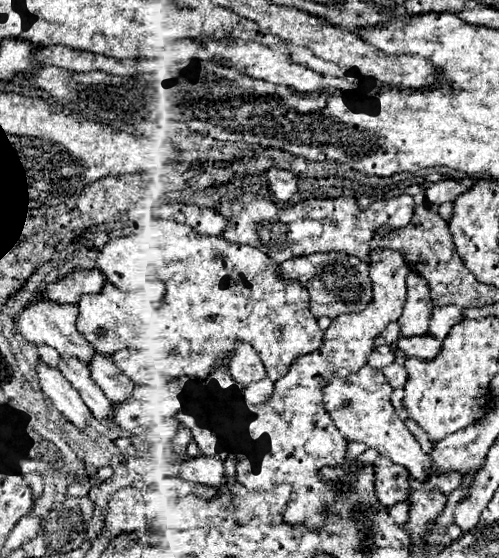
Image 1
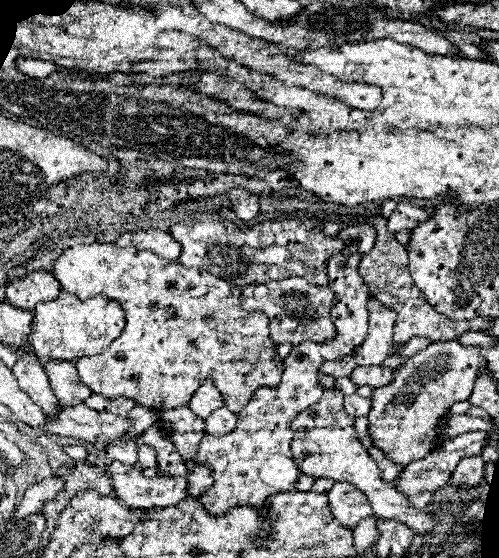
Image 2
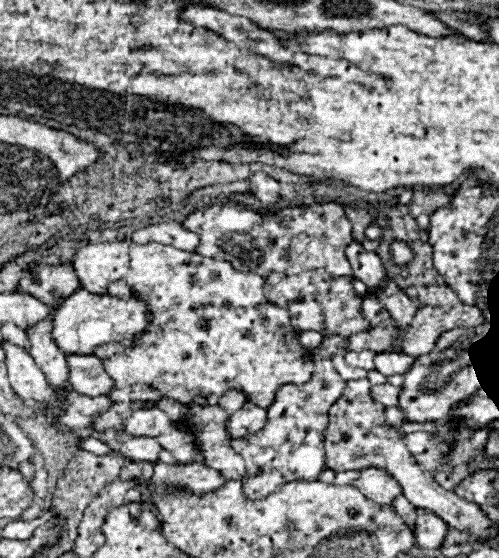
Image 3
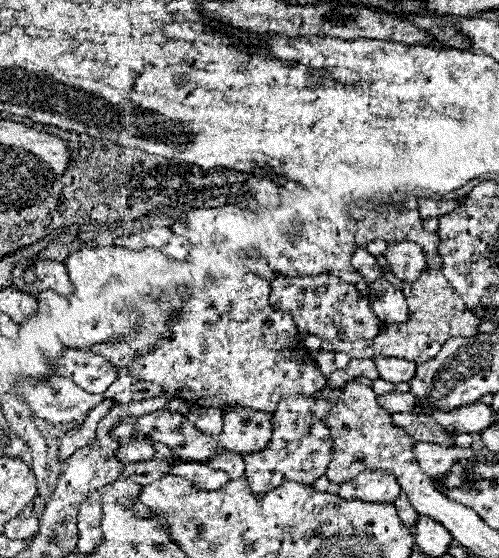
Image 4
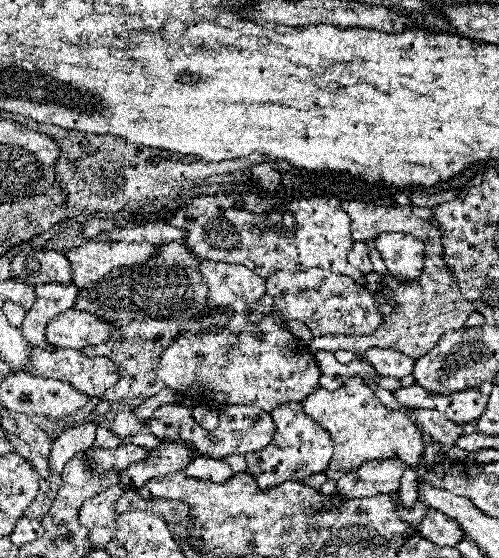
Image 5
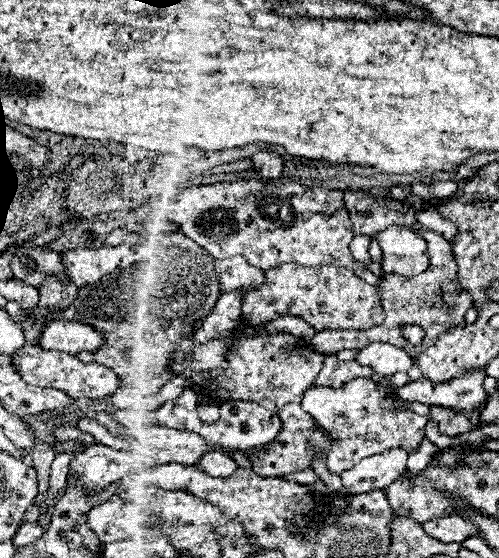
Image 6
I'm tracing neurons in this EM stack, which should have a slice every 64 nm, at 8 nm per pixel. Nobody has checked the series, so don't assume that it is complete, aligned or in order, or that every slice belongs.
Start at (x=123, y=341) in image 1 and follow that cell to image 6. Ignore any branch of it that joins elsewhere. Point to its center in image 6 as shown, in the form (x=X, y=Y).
(x=71, y=336)

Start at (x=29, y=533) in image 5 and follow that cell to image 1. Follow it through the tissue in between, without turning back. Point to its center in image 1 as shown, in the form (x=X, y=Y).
(x=27, y=529)

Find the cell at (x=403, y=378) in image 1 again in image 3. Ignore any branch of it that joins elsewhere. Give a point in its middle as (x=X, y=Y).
(x=388, y=395)

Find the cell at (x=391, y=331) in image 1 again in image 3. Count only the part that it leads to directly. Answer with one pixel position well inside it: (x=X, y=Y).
(x=355, y=359)

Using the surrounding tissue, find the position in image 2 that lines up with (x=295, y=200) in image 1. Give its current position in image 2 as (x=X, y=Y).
(x=255, y=228)

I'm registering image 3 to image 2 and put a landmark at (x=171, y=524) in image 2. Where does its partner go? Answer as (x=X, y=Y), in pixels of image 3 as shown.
(x=200, y=518)

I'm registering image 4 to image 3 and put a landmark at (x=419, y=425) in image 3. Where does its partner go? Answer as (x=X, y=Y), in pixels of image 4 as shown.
(x=420, y=432)

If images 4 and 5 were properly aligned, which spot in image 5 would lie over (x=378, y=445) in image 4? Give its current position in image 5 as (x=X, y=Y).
(x=378, y=439)

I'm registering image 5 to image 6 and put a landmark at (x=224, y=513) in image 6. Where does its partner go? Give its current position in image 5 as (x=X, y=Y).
(x=224, y=518)

